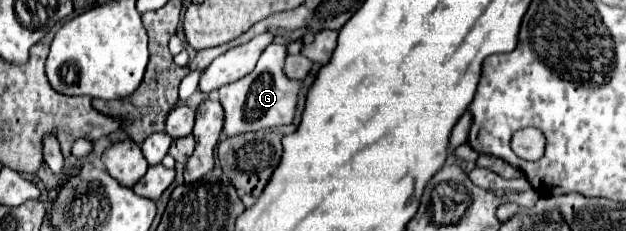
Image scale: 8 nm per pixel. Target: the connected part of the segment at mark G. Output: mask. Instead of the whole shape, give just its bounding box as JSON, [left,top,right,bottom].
[218,42,300,137]

